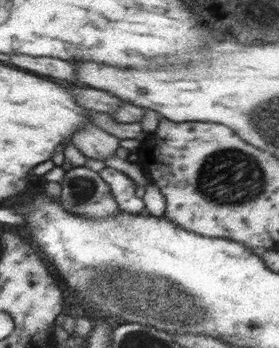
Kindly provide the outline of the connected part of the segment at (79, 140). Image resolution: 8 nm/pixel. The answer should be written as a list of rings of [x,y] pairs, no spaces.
[[[92,122],[87,123],[83,129],[79,129],[79,133],[75,133],[75,137],[71,139],[71,143],[85,157],[97,159],[97,161],[105,161],[114,155],[120,147],[119,141],[119,138],[105,132]]]

